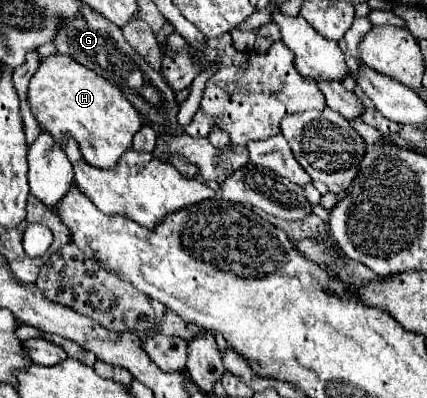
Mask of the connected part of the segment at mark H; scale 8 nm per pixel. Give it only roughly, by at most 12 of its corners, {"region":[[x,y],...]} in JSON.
{"region":[[63,54],[27,100],[41,132],[115,168],[143,126],[117,86]]}

